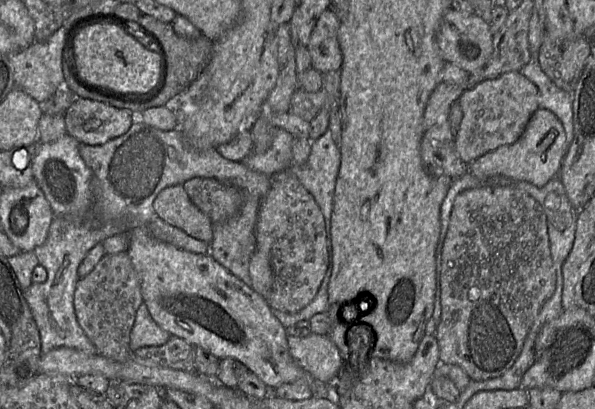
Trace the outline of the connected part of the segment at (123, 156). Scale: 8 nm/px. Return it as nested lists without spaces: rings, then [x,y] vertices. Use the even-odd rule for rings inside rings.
[[[143,122],[132,123],[125,134],[102,145],[91,146],[80,143],[79,153],[93,174],[93,203],[90,213],[84,220],[69,220],[54,216],[46,241],[34,249],[39,264],[44,266],[47,271],[47,279],[43,283],[32,283],[29,288],[24,290],[24,297],[39,330],[42,354],[59,347],[75,348],[90,354],[97,353],[95,346],[79,325],[75,314],[74,293],[80,279],[78,276],[79,265],[90,249],[105,239],[147,225],[156,216],[153,202],[157,195],[166,187],[183,185],[184,182],[194,177],[214,178],[227,182],[238,189],[241,195],[241,205],[232,217],[223,222],[212,223],[213,235],[208,253],[233,275],[251,286],[249,263],[256,250],[255,225],[259,206],[270,187],[269,175],[250,170],[242,161],[229,160],[215,148],[199,150],[191,147],[178,128],[163,131]]]

